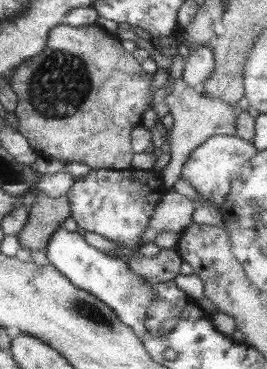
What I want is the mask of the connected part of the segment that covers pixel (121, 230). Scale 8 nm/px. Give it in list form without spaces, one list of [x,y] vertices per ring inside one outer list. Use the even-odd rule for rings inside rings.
[[[99,169],[77,178],[67,197],[72,207],[72,219],[79,227],[123,243],[125,247],[140,248],[143,245],[140,244],[140,236],[150,225],[151,216],[166,191],[161,171]]]

